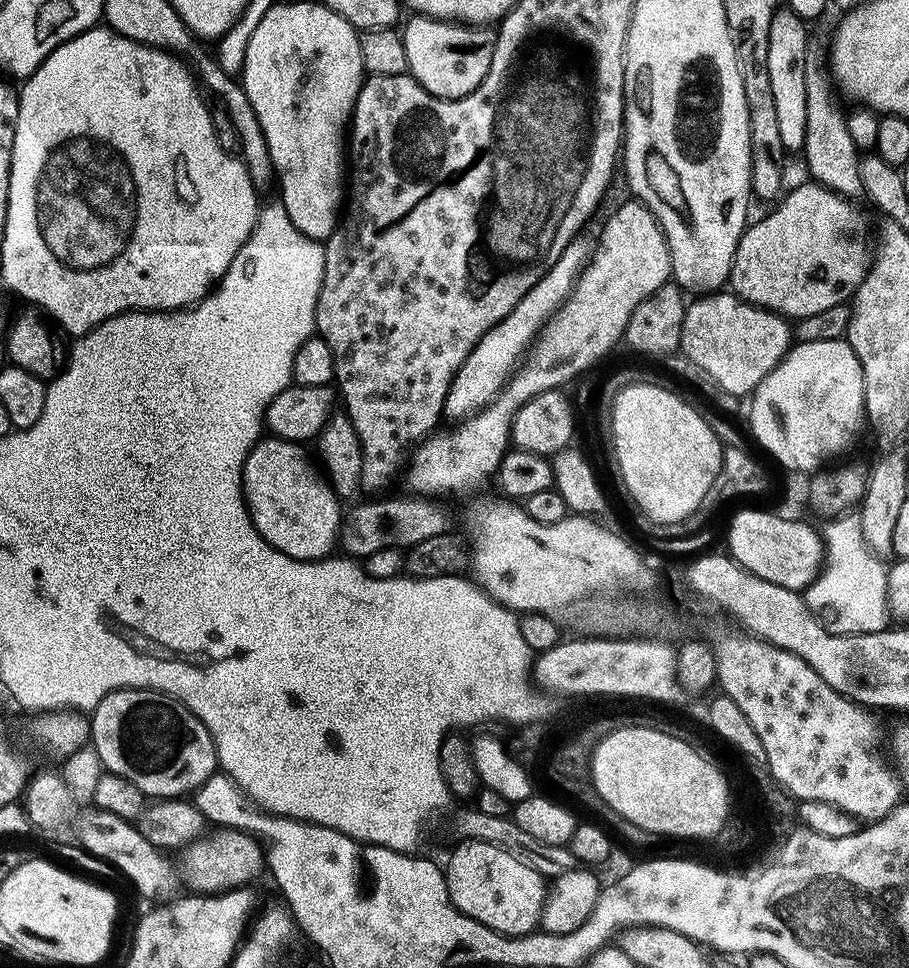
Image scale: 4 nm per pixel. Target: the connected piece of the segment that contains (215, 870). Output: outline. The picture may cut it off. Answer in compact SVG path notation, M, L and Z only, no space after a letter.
M221 826L201 836L193 844L188 844L179 849L178 856L180 856L180 860L178 859L179 875L182 877L183 883L189 884L192 887L189 889L196 894L219 894L233 888L251 885L253 883L251 880L259 874L260 868L262 872L266 864L265 849L256 837L248 832L239 832L234 828L223 828Z

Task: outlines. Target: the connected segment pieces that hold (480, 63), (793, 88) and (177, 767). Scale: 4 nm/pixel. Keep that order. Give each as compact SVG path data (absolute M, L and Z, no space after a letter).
M419 14L411 18L413 20L402 28L410 75L426 91L443 100L460 100L477 91L492 64L496 32L488 26L434 20Z
M787 6L777 7L774 18L770 18L770 38L766 50L766 62L764 69L770 78L770 91L774 94L774 111L778 114L778 131L782 137L782 146L785 153L799 153L806 142L806 78L804 77L804 63L806 62L806 50L810 33L809 25L794 10Z
M118 688L108 692L90 713L90 747L97 752L105 773L128 779L148 798L187 797L218 772L216 743L210 730L182 701L152 688Z

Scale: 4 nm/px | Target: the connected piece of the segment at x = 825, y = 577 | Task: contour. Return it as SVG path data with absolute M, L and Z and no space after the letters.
M832 518L825 524L828 525L822 528L822 539L826 563L818 579L806 590L808 607L822 614L837 635L884 631L890 620L885 561L877 557L863 540L859 519Z

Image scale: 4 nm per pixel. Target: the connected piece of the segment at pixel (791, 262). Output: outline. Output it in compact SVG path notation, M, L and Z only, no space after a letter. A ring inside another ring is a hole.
M815 182L807 183L798 185L788 197L785 195L775 205L777 208L769 216L762 217L757 224L752 222L745 227L744 233L740 236L740 241L736 247L736 257L732 263L732 274L730 277L731 291L740 299L759 308L767 309L769 312L775 312L784 318L794 316L793 318L797 321L804 320L810 315L820 314L824 310L830 310L831 307L841 302L851 301L859 288L859 284L866 278L874 255L873 245L868 245L868 220L864 217L863 210L856 205L856 202L853 202L847 196L840 196L836 192L831 192L829 188L823 188L821 184Z

